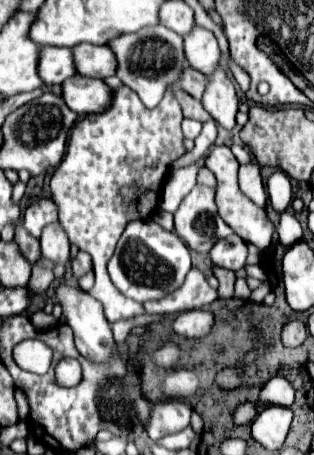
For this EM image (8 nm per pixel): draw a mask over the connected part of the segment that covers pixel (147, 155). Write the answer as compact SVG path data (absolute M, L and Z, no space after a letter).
M120 86L120 88L112 90L112 104L108 106L108 110L104 110L100 114L88 114L76 122L76 126L72 128L72 134L70 134L66 156L60 162L60 166L56 168L56 172L52 174L50 190L52 190L54 202L60 208L60 224L66 230L70 242L76 244L82 252L88 252L92 256L96 284L88 294L102 302L104 316L108 322L126 320L126 318L144 314L142 304L128 300L122 292L116 290L116 286L112 284L110 276L106 272L106 264L112 257L126 225L132 220L152 216L154 210L158 208L158 202L160 202L158 194L164 188L172 162L186 154L180 122L182 122L182 110L180 110L178 100L174 98L174 88L168 88L168 94L164 94L162 102L156 108L148 110L140 102L136 92L128 90L126 86Z

